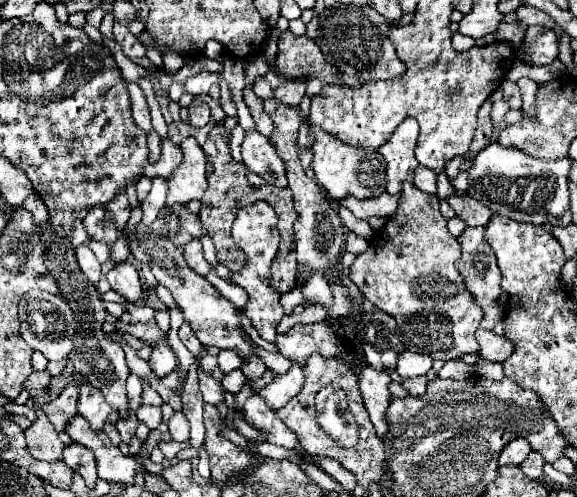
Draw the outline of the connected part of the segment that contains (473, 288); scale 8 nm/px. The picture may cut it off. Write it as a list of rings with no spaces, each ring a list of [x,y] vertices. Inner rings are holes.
[[[484,226],[480,228],[466,228],[460,236],[458,242],[462,246],[462,256],[456,262],[456,270],[460,270],[460,274],[464,276],[464,286],[466,290],[476,298],[476,304],[484,310],[484,318],[480,322],[480,328],[486,330],[494,330],[494,326],[505,317],[506,308],[499,303],[499,296],[502,294],[502,286],[500,286],[500,270],[494,258],[494,252],[488,252],[490,246],[484,240]]]

